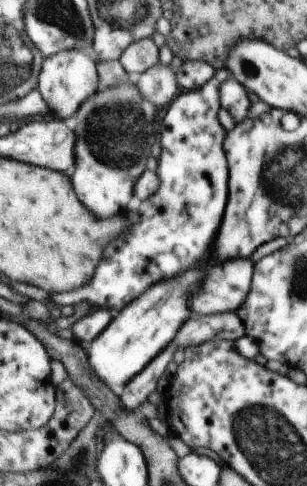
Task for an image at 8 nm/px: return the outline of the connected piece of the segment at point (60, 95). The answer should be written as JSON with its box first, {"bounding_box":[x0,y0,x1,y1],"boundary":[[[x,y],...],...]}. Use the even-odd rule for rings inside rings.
{"bounding_box":[38,50,100,120],"boundary":[[[67,50],[48,56],[44,61],[39,74],[38,90],[45,98],[51,113],[64,120],[78,112],[82,103],[99,90],[99,84],[100,75],[96,56],[83,50]]]}

